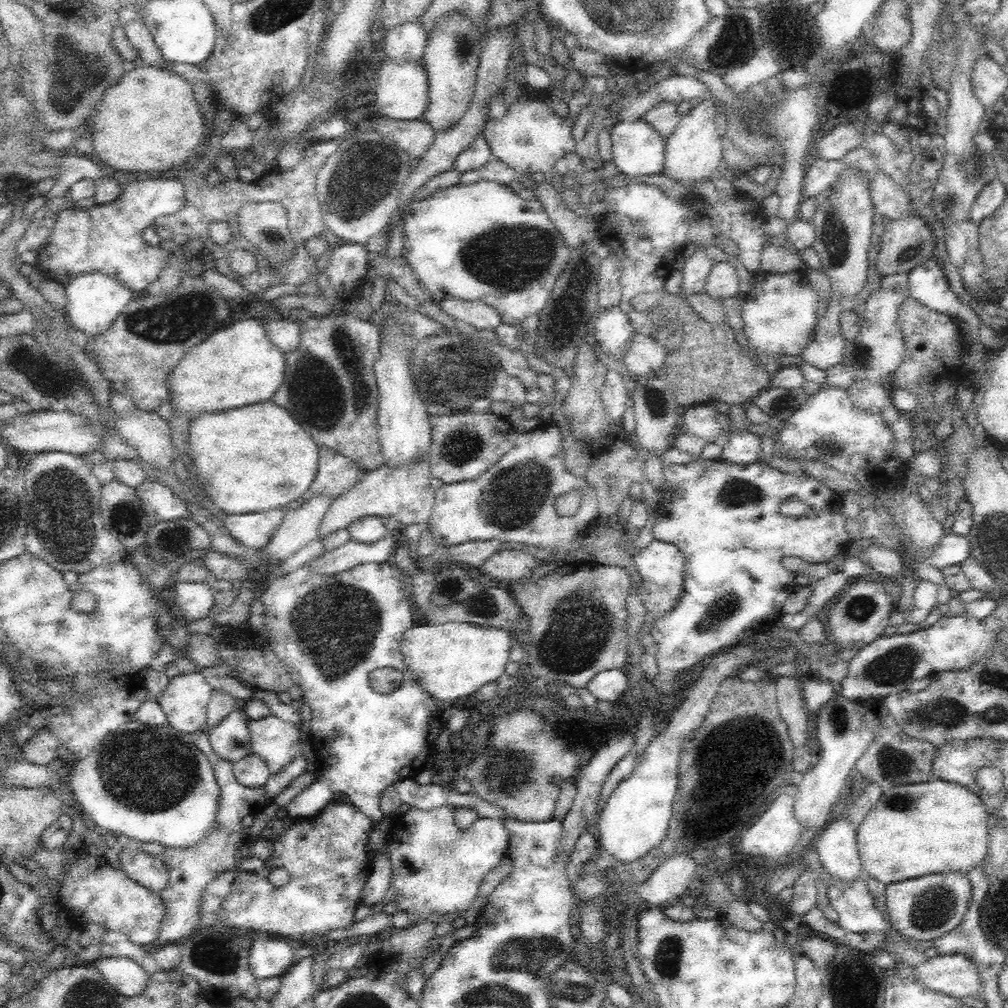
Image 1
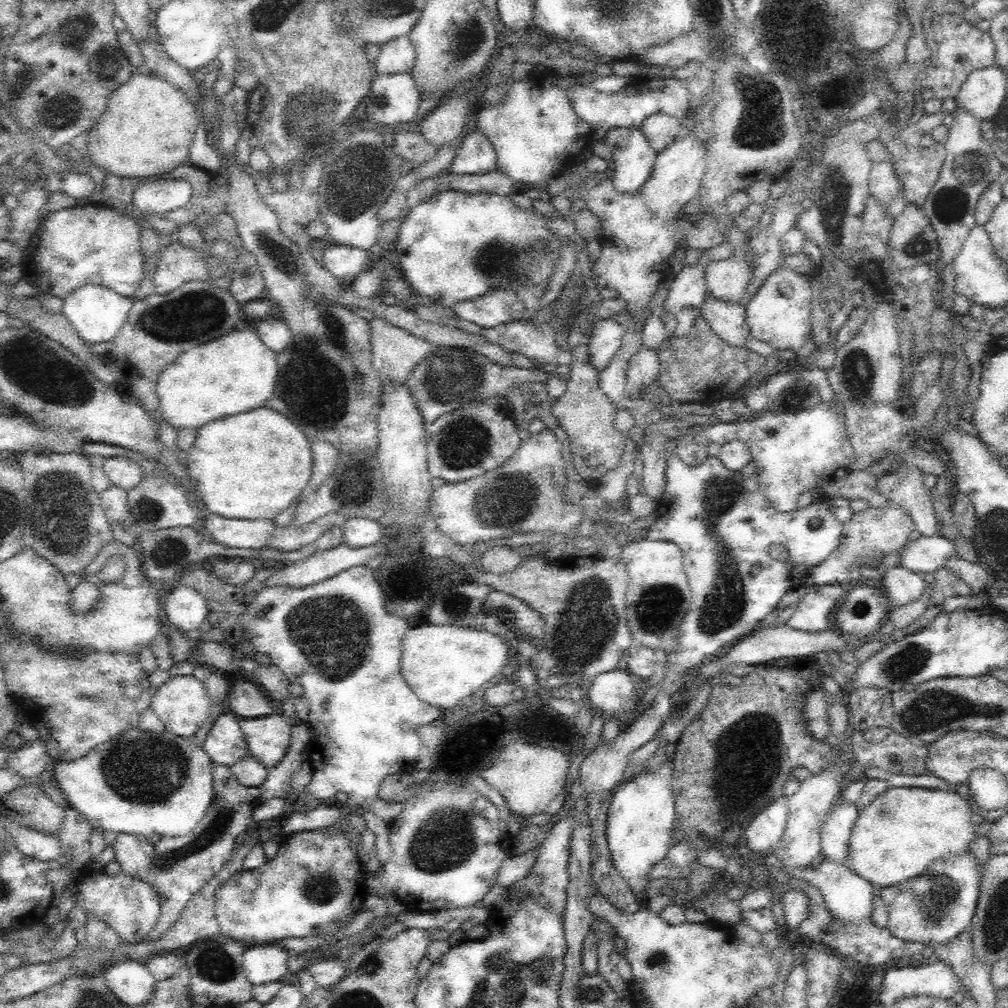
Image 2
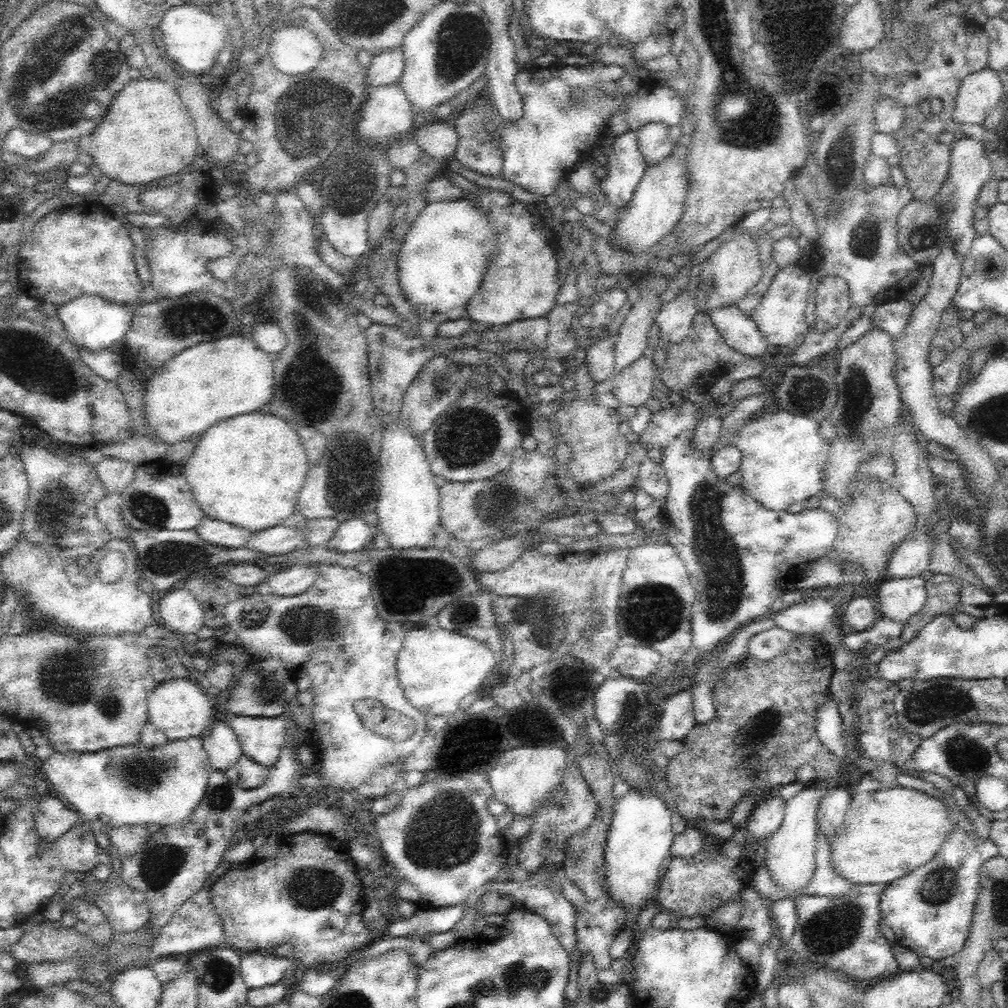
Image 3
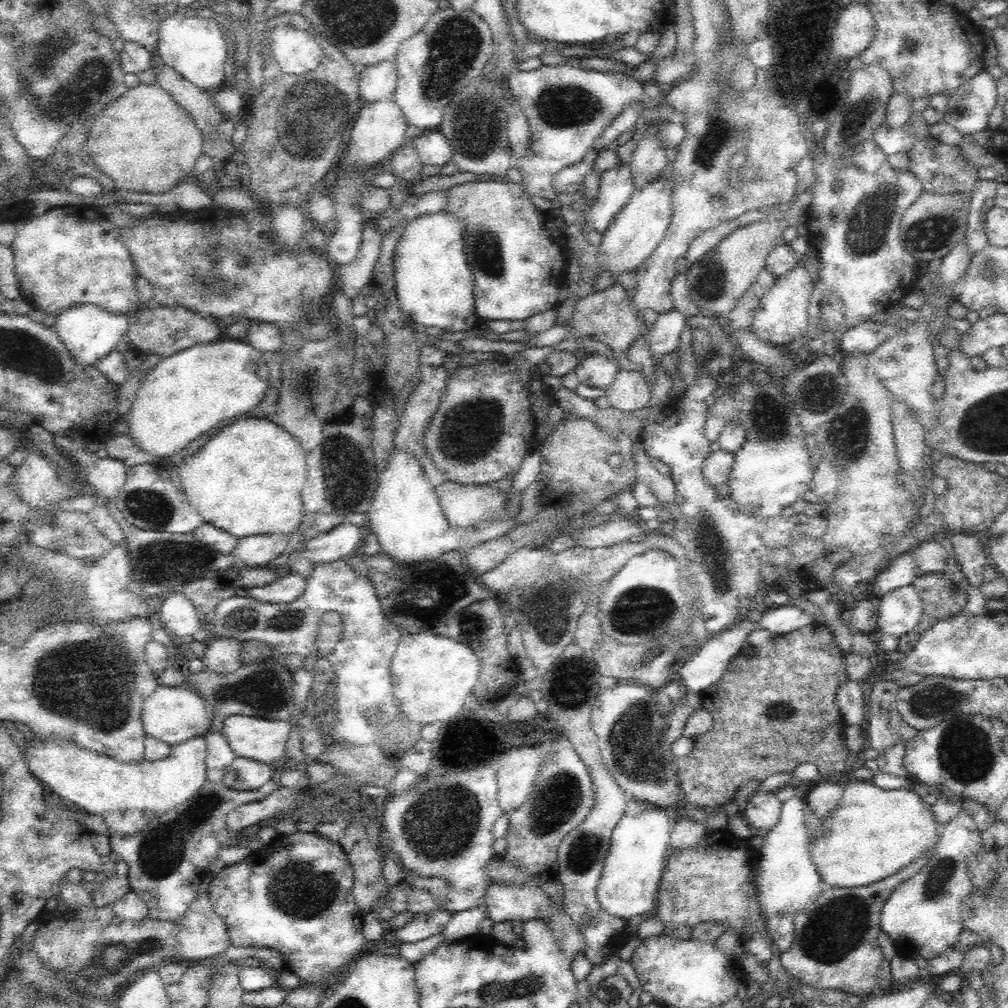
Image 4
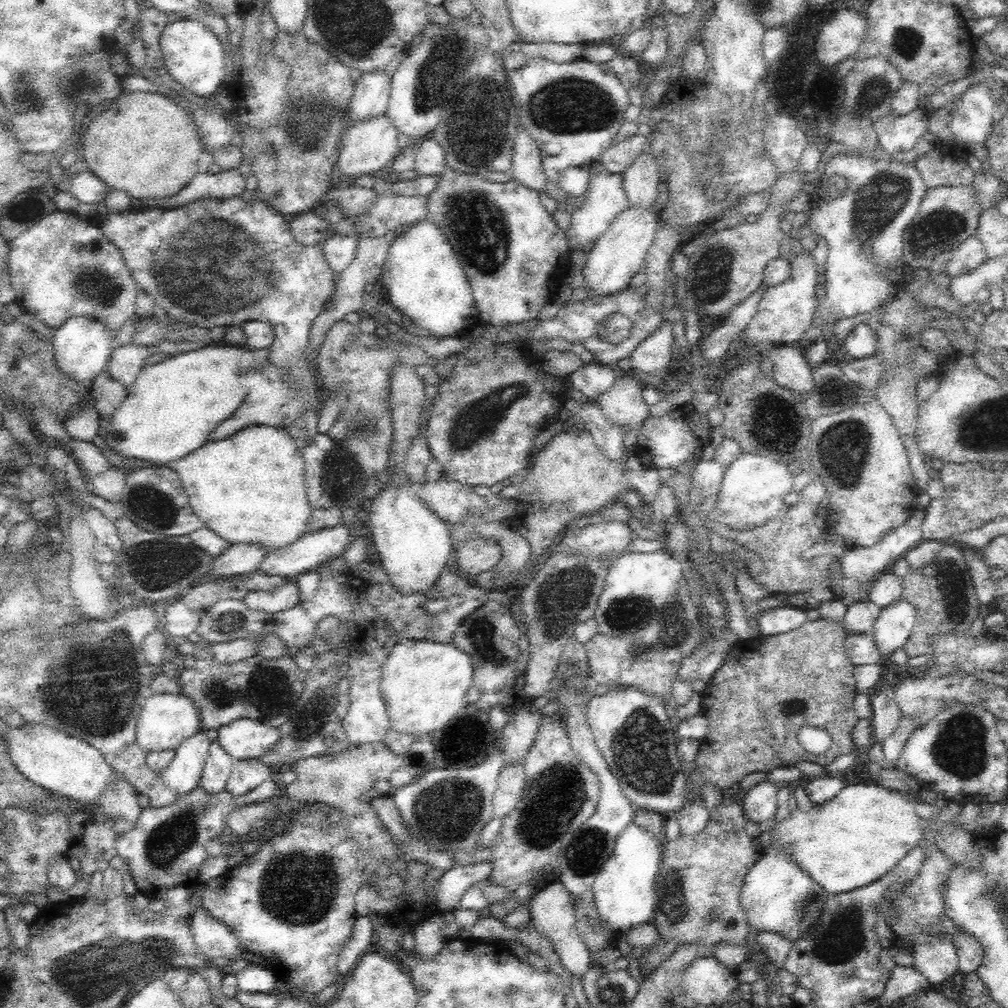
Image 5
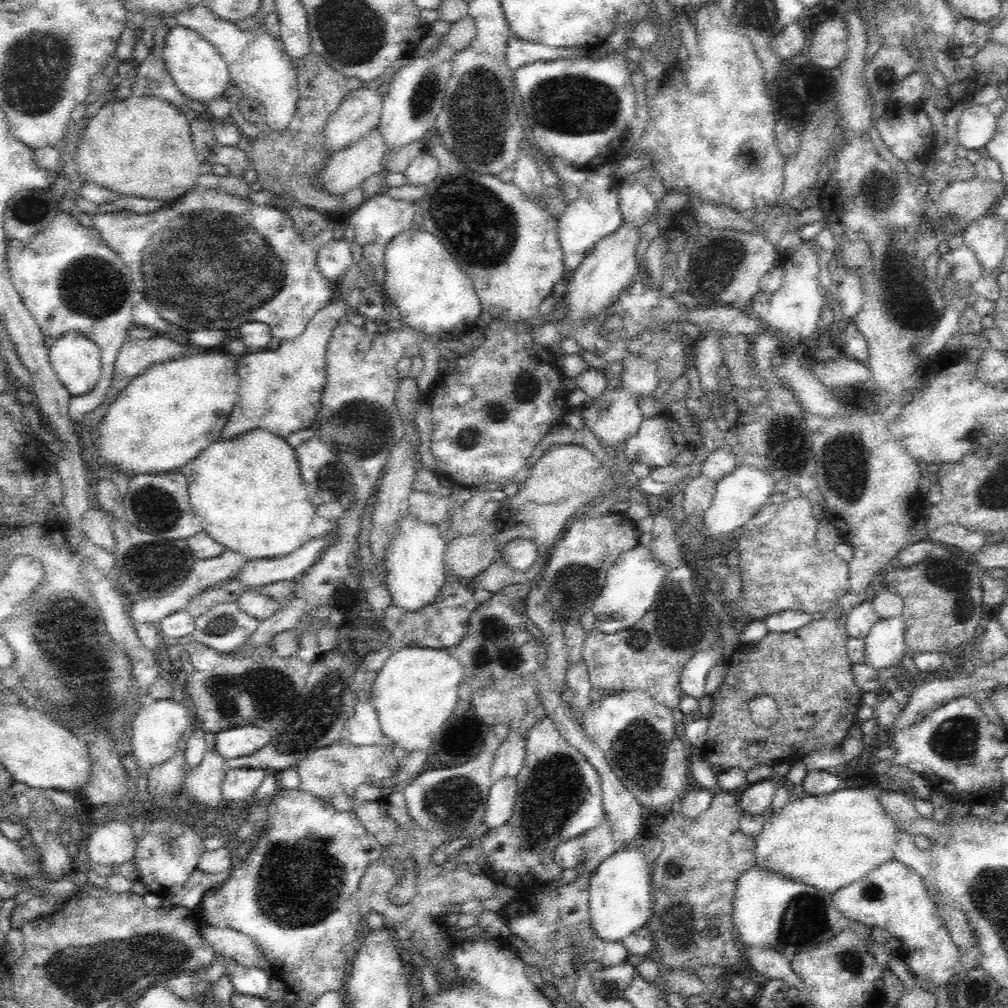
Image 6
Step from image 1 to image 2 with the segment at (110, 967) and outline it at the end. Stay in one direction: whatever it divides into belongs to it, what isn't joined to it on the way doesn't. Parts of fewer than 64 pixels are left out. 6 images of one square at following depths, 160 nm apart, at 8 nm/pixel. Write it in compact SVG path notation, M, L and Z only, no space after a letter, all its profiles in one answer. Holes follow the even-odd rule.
M133 961L113 964L103 978L116 998L129 1007L140 1007L147 1003L158 984L144 964Z

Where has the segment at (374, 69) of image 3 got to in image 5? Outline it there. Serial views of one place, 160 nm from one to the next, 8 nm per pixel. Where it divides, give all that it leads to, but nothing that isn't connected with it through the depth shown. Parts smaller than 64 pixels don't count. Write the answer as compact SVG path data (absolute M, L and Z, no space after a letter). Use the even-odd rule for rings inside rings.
M384 71L363 73L355 82L355 92L348 102L348 122L354 124L385 114L390 92L391 79Z

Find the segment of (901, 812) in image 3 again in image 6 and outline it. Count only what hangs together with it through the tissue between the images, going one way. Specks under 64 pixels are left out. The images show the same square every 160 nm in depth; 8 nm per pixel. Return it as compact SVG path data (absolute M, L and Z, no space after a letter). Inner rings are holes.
M839 788L830 794L816 796L804 793L801 798L790 795L784 807L764 821L759 835L754 838L754 865L782 874L796 882L810 884L832 895L839 888L860 880L876 866L892 859L898 832L901 830L898 829L896 821L888 816L880 801L866 788Z

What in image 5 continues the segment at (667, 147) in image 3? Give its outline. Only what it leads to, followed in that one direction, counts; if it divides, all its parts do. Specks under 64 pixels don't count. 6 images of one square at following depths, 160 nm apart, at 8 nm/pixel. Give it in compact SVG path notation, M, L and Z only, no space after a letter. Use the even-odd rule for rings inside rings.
M646 149L621 175L622 188L626 191L630 207L653 208L658 198L658 184L661 182L658 159Z

